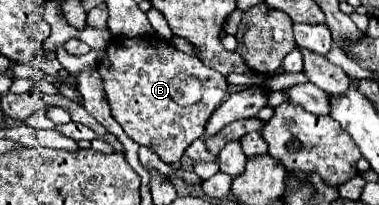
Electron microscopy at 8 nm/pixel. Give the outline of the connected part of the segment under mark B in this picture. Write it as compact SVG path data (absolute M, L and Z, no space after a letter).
M157 36L113 38L105 50L105 58L97 66L97 72L103 78L111 114L121 124L125 134L133 142L151 148L167 164L181 160L185 146L191 146L205 132L205 122L227 96L227 80L221 78L217 70L207 68L197 56L177 50L171 42L165 42Z

